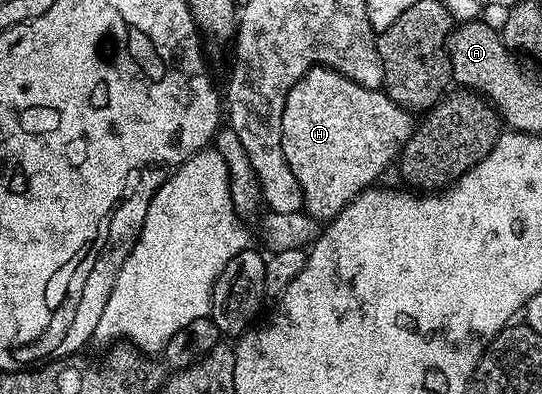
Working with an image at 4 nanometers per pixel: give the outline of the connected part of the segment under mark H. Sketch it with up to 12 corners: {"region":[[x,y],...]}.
{"region":[[331,67],[289,89],[281,149],[330,221],[417,123]]}

